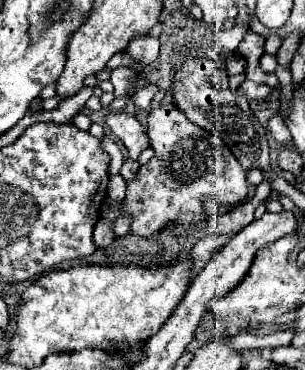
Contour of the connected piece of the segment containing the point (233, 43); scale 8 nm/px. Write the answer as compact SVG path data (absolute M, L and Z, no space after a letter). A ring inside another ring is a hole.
M237 25L230 30L223 30L220 33L220 44L228 51L234 51L243 40L248 28Z

